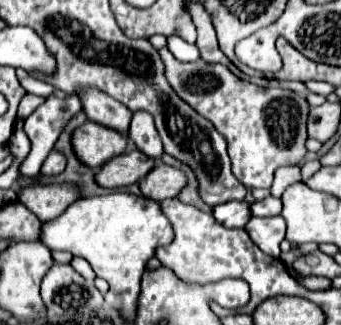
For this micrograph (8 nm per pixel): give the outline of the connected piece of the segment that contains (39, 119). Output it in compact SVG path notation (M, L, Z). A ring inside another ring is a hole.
M71 94L67 98L49 96L41 108L25 118L25 134L31 138L31 152L19 166L19 176L35 176L41 170L43 160L53 150L59 134L69 120L81 112L81 100Z

